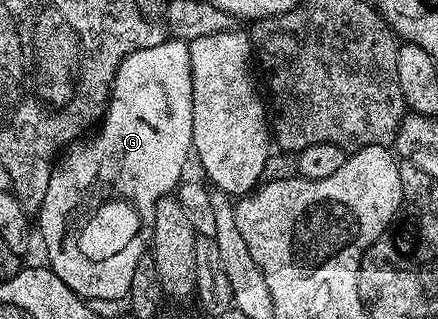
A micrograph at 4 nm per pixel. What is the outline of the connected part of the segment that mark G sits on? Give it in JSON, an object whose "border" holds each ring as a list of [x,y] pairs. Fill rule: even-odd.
{"border":[[[169,38],[158,46],[131,52],[118,66],[108,108],[96,130],[93,136],[88,134],[69,144],[57,159],[38,213],[40,236],[48,251],[47,266],[77,295],[88,302],[123,301],[130,290],[130,278],[134,278],[134,266],[138,266],[138,258],[145,256],[152,243],[156,204],[181,183],[188,156],[190,160],[193,155],[188,44]]]}

